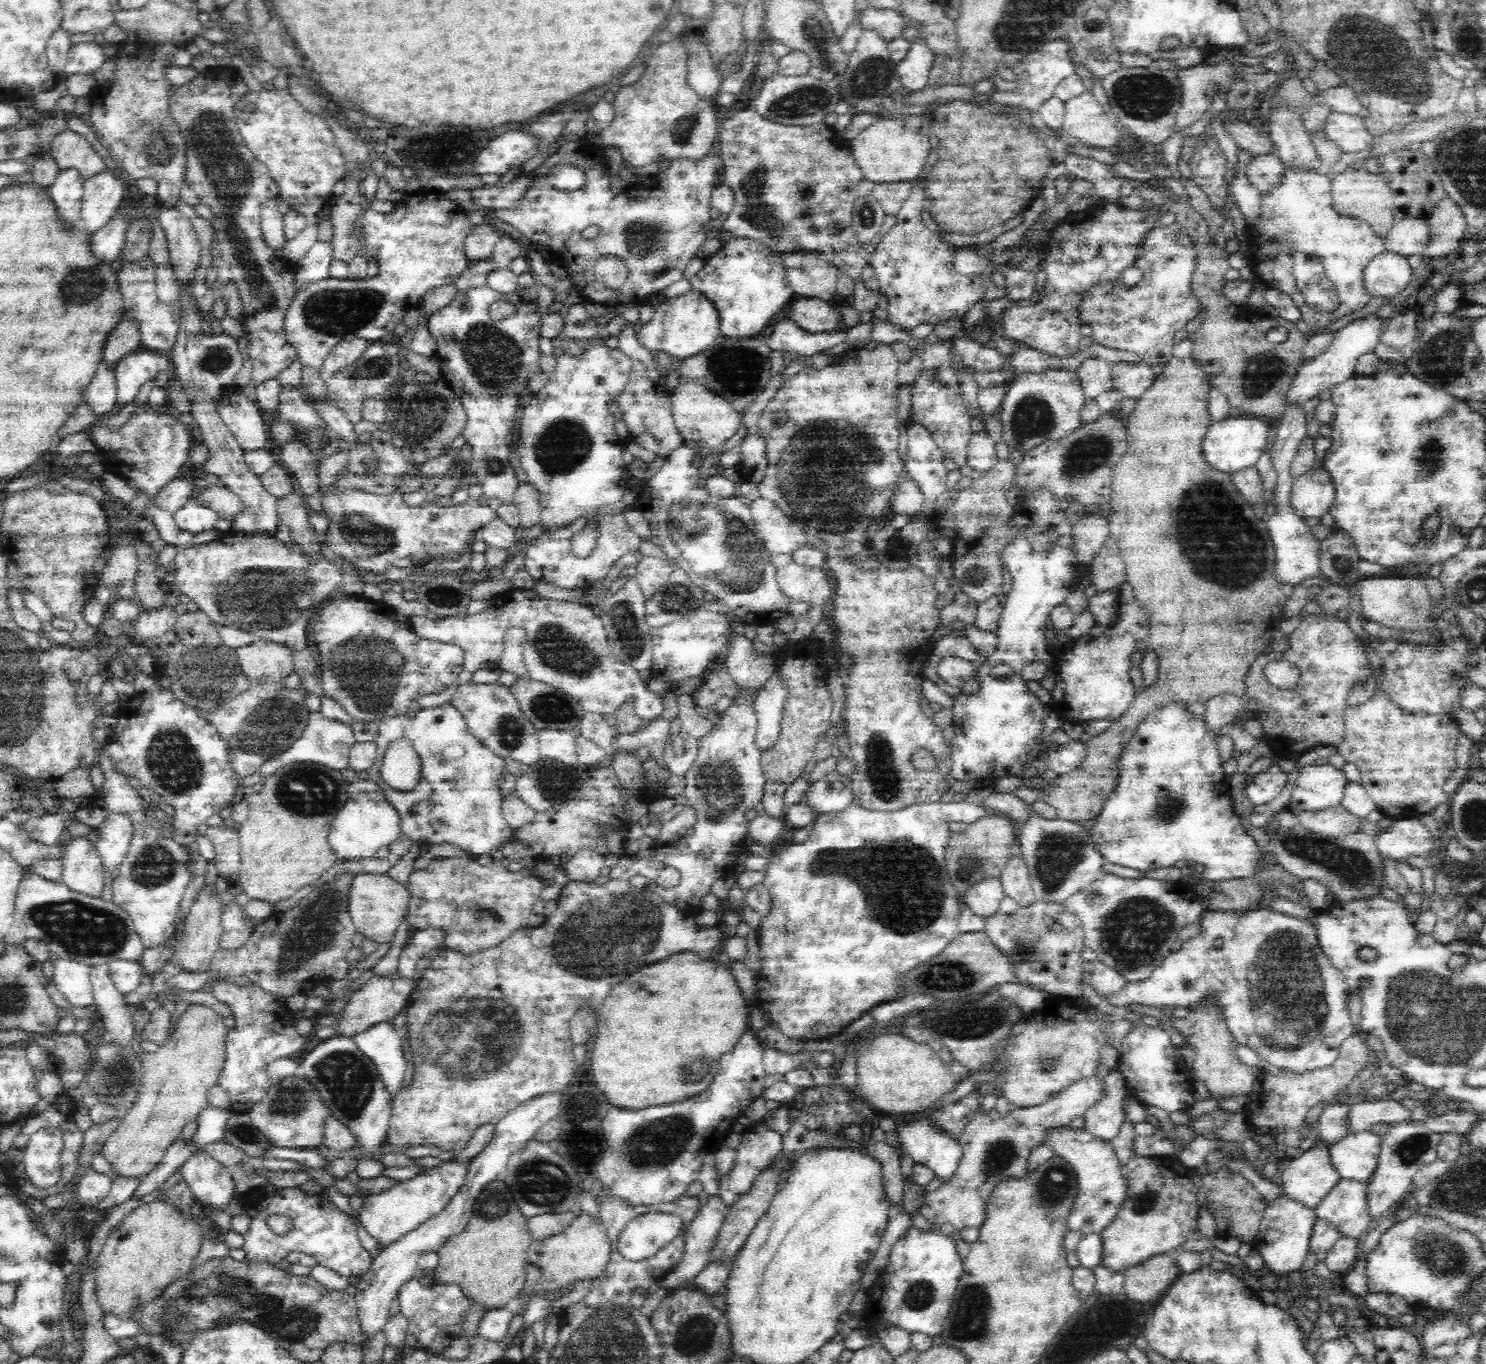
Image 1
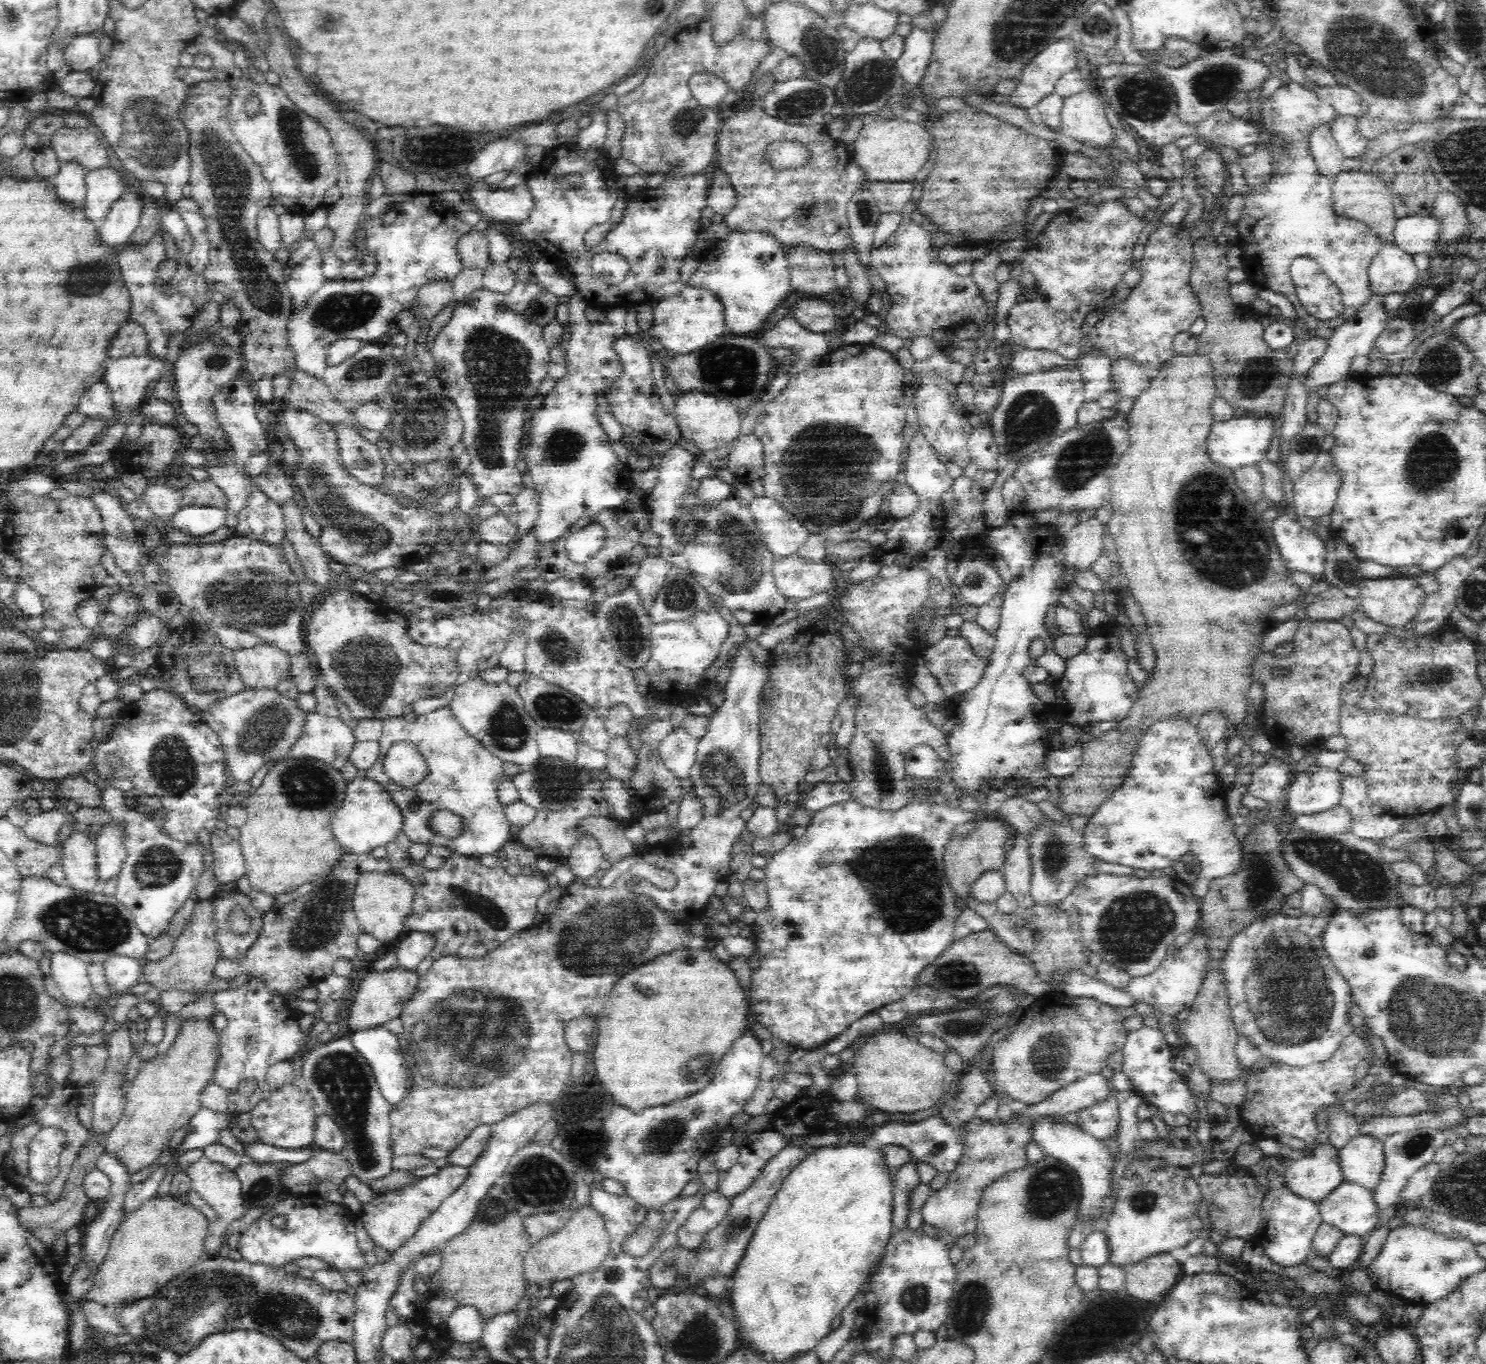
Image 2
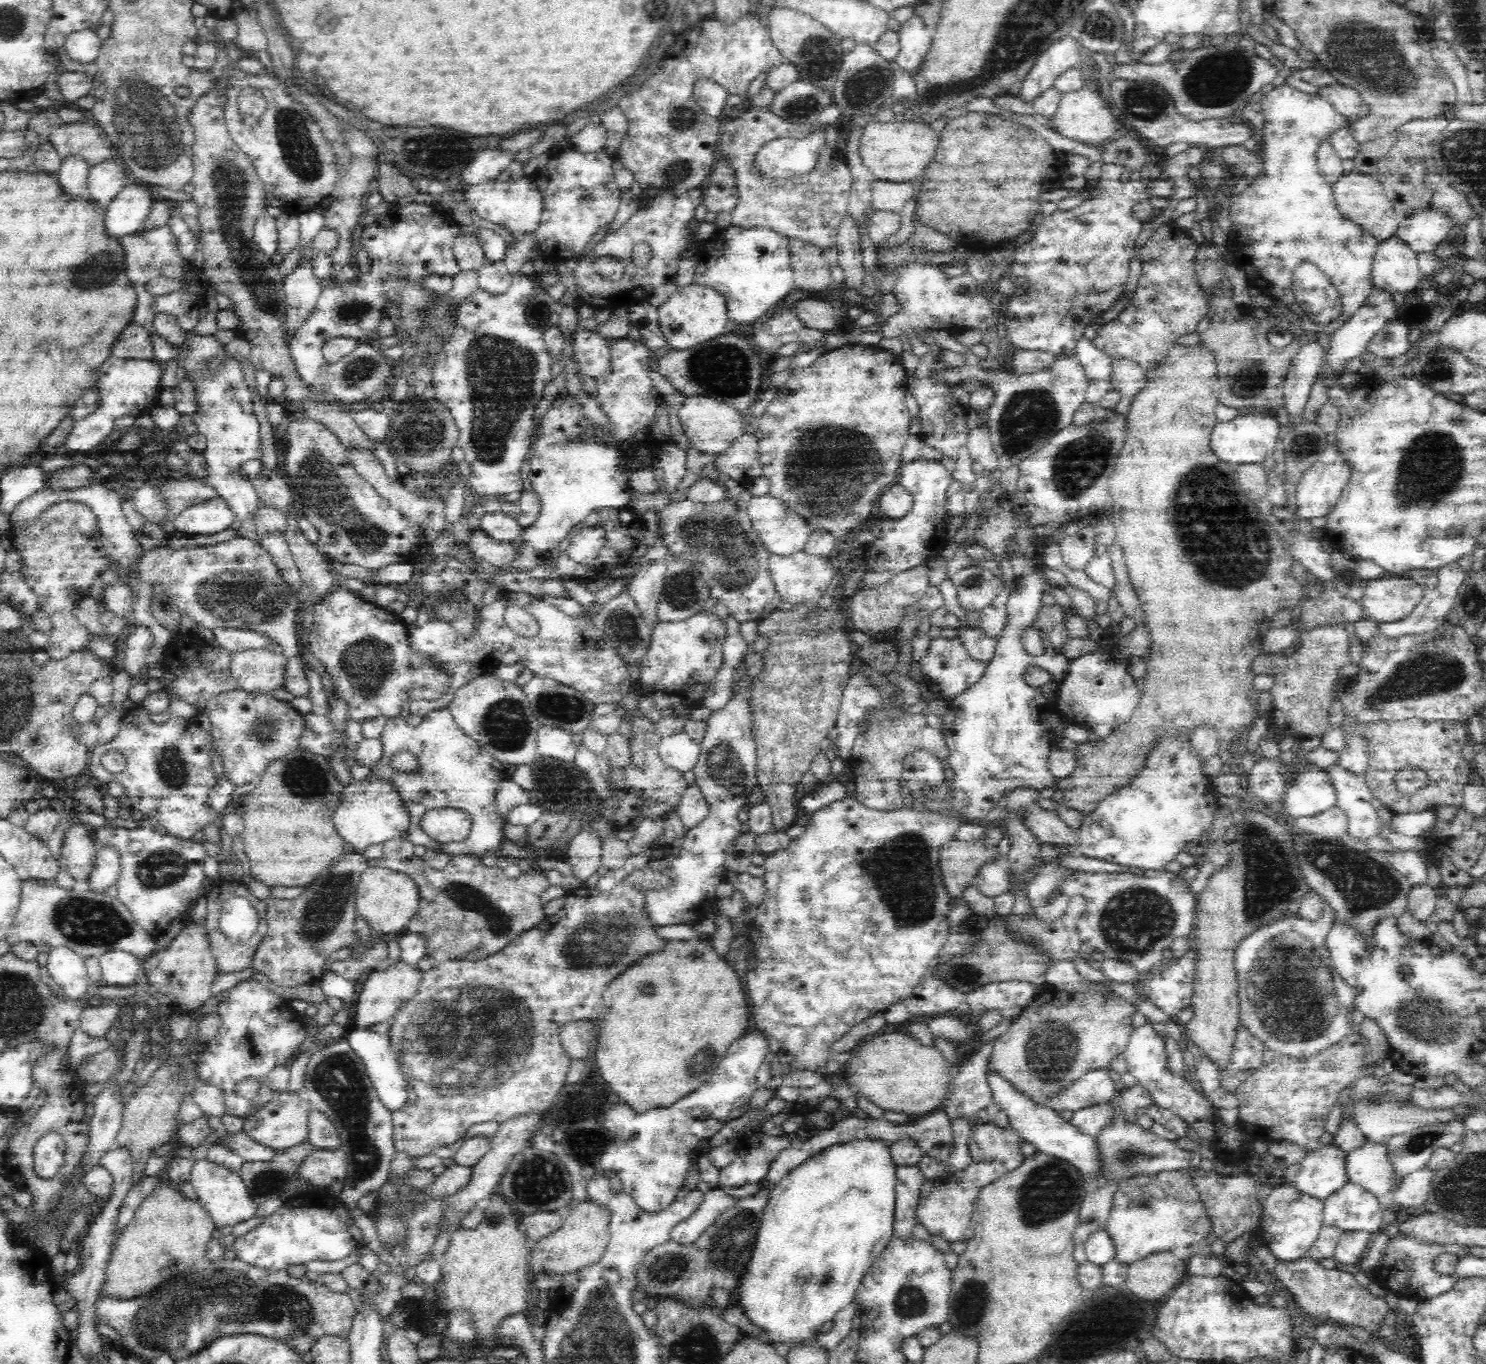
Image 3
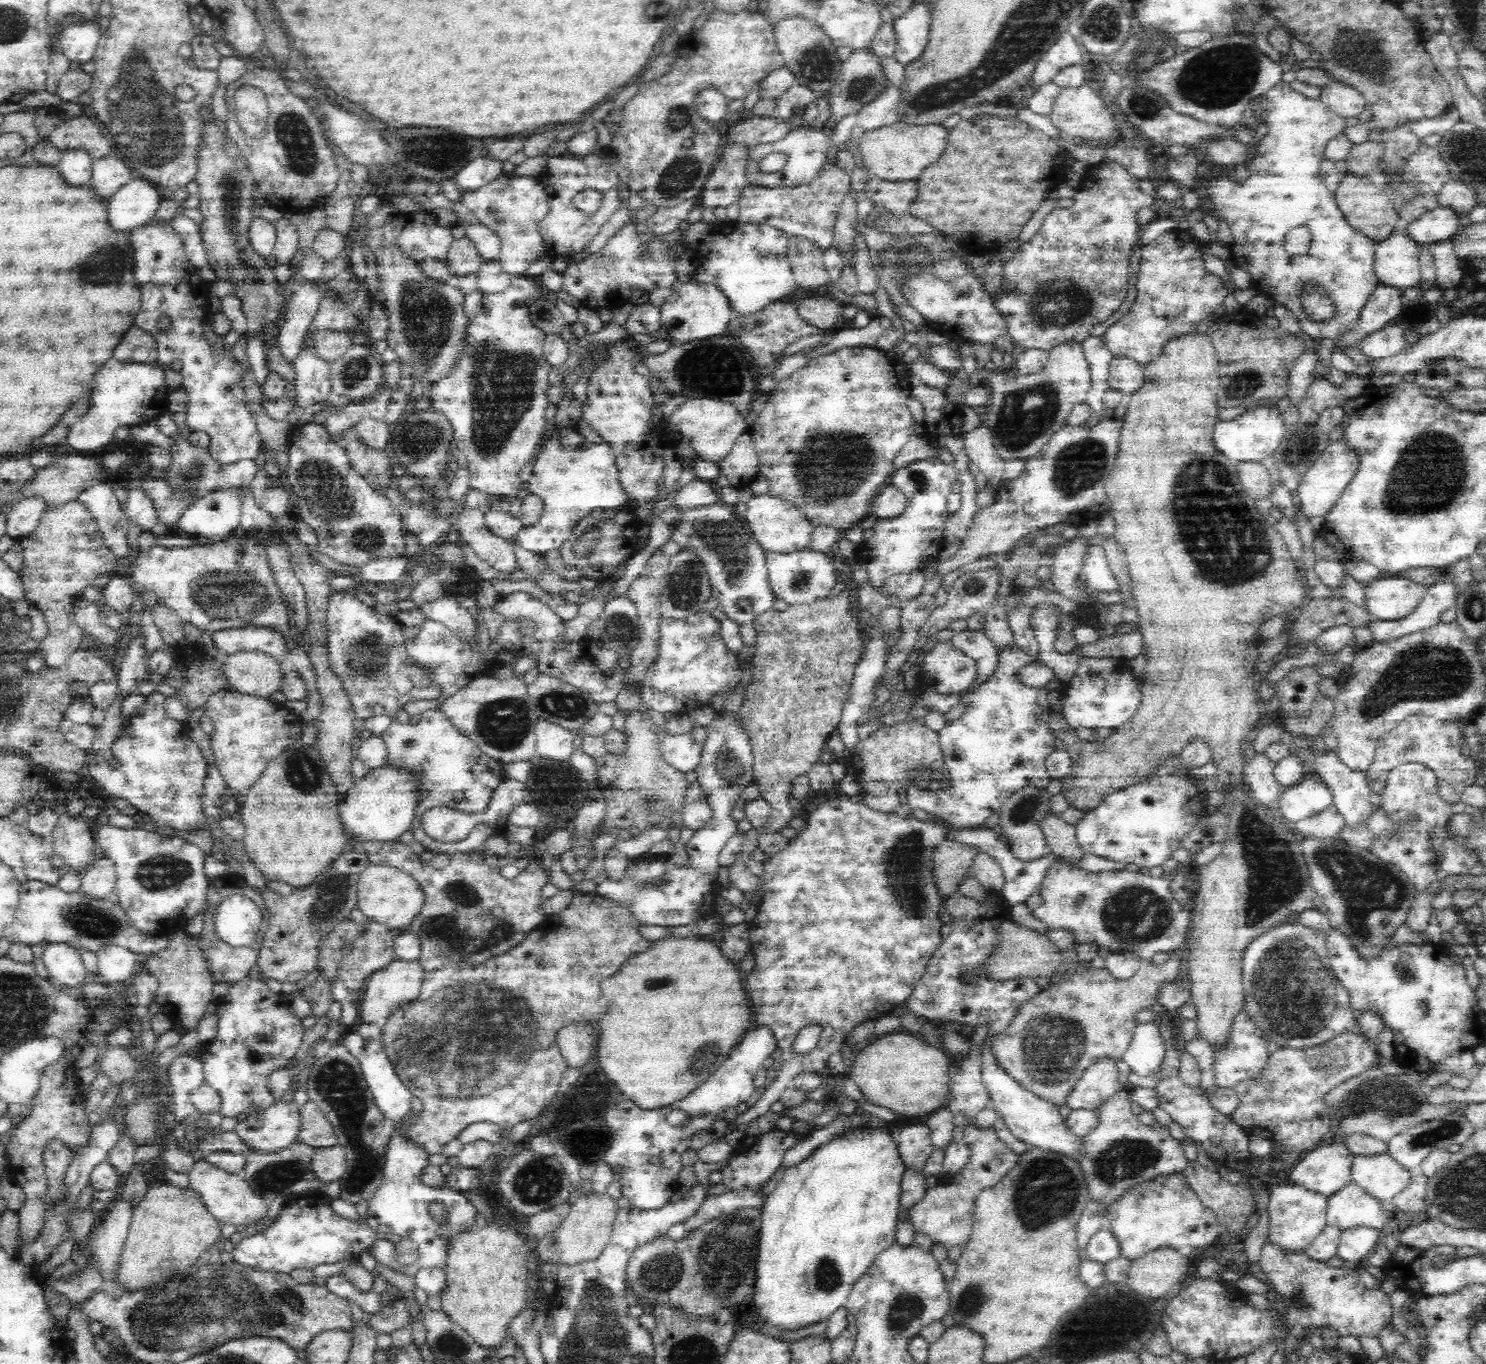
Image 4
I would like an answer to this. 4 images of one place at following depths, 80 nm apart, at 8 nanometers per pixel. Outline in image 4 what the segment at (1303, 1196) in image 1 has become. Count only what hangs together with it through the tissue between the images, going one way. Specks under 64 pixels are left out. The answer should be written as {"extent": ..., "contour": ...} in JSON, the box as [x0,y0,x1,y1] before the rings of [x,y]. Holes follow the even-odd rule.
{"extent":[1290,1143,1354,1196],"contour":[[[1343,1143],[1323,1144],[1292,1168],[1290,1180],[1314,1193],[1332,1196],[1352,1182],[1354,1156]]]}

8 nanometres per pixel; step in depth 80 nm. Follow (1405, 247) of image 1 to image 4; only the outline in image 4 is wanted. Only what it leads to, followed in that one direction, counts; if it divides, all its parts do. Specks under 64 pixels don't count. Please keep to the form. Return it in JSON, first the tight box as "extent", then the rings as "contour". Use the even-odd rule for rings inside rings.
{"extent":[1408,206,1466,247],"contour":[[[1438,206],[1420,220],[1408,226],[1408,234],[1420,247],[1428,242],[1442,242],[1451,239],[1456,232],[1462,229],[1466,217],[1456,213],[1448,207]]]}

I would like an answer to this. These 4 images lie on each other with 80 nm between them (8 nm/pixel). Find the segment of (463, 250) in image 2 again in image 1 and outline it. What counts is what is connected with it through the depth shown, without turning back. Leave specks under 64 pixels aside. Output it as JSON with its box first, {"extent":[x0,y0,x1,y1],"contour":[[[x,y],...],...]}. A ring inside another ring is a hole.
{"extent":[464,224,505,264],"contour":[[[484,224],[475,227],[466,240],[464,240],[464,253],[468,257],[468,264],[472,264],[477,260],[491,258],[494,252],[496,242],[505,236],[502,234],[498,226],[491,226],[491,224]]]}

